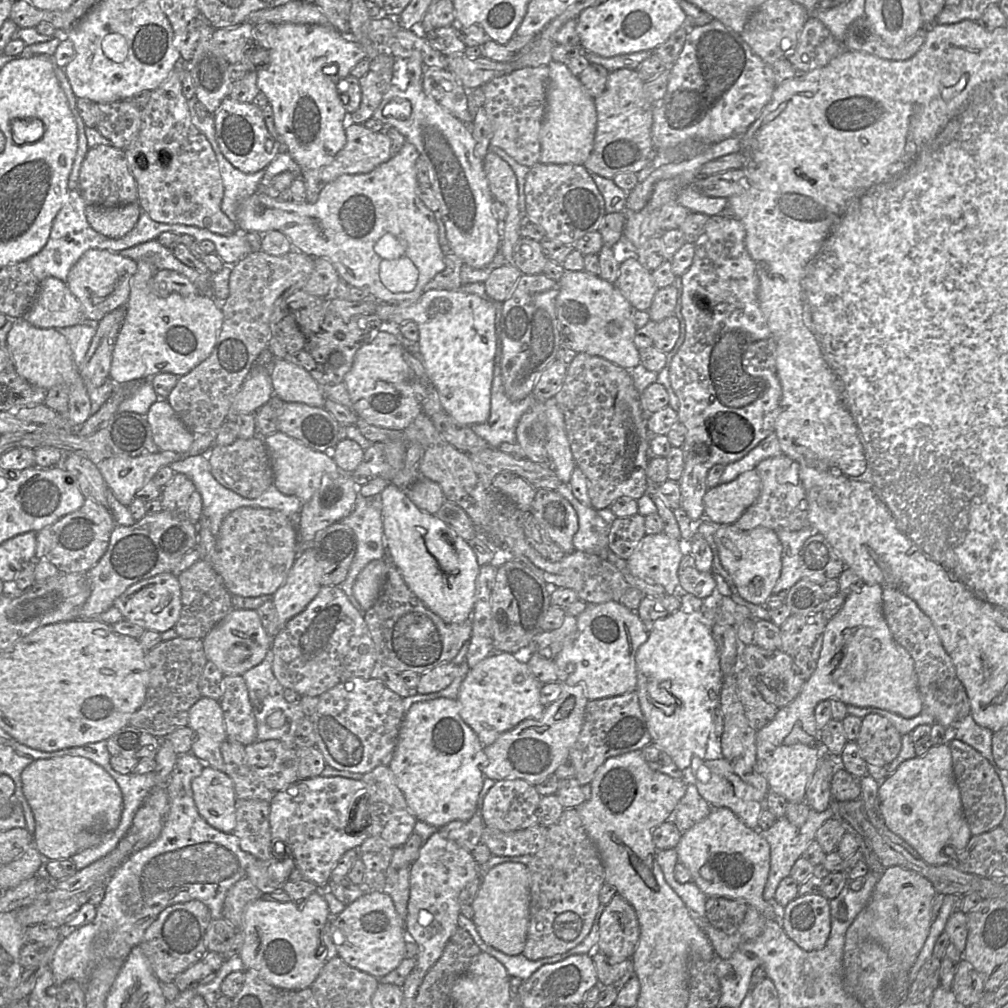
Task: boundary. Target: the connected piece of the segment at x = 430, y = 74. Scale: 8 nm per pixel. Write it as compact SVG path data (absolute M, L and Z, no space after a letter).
M425 67L422 86L440 106L470 127L467 91L450 70Z

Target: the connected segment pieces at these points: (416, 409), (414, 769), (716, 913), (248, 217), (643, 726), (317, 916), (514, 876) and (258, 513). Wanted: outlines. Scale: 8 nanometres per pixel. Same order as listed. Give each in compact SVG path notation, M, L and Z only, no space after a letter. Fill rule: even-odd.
M379 330L370 342L360 347L343 383L353 411L369 424L402 431L423 411L424 386L403 358L399 332Z
M441 697L410 707L388 766L416 819L439 829L455 820L468 821L475 814L485 764L484 746L462 720L458 701Z
M708 897L706 918L715 928L726 934L735 933L742 924L748 905L739 899Z
M406 141L401 150L388 161L365 174L344 174L329 182L320 190L316 203L295 203L273 198L257 191L240 204L237 211L238 229L246 232L264 234L278 230L285 234L301 252L314 258L329 260L337 270L340 278L350 286L369 292L379 303L409 305L416 302L428 289L436 274L445 269L444 255L438 241L438 226L434 213L422 202L418 195L419 183L416 175L416 162L420 157L416 147ZM386 233L392 233L404 241L404 255L412 260L418 269L418 279L413 290L409 292L392 292L381 281L379 268L383 260L374 251L375 243Z
M636 691L604 699L589 700L585 708L581 732L569 755L576 770L575 778L581 786L588 785L597 769L608 758L641 750L650 743L651 736Z
M322 890L311 893L300 902L277 902L261 897L250 902L243 913L241 929L244 944L239 954L245 969L253 970L267 983L285 990L310 988L327 961L318 959L321 931L329 918L329 907Z
M504 862L482 875L475 897L474 922L482 940L507 955L523 952L530 921L530 874L526 865Z
M239 507L222 521L216 535L215 571L232 595L273 595L300 553L298 527L278 510Z

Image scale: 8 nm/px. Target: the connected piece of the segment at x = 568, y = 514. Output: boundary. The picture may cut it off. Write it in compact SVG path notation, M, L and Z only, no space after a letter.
M537 489L530 513L566 555L575 550L573 537L579 528L578 516L570 502L556 490Z

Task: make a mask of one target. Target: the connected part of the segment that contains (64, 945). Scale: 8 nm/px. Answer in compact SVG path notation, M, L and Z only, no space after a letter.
M178 755L174 769L166 784L166 790L167 790L168 799L169 799L169 809L166 814L165 821L164 821L159 837L155 841L153 841L151 844L149 844L147 847L140 849L134 852L133 854L131 854L118 868L114 870L114 872L109 877L108 882L105 886L104 898L102 902L96 907L96 916L91 923L83 927L80 927L76 930L74 930L73 928L67 928L67 927L60 928L61 939L59 940L57 947L54 951L54 956L53 956L53 960L51 964L51 970L54 976L54 985L56 987L59 987L66 980L73 979L79 982L84 987L85 994L86 994L86 985L90 979L91 973L94 970L94 968L102 960L123 960L125 961L130 951L132 950L132 948L140 945L147 928L155 921L159 913L168 906L171 906L173 904L178 904L178 903L185 903L191 900L199 900L208 907L212 920L223 918L222 908L223 908L223 903L226 897L226 893L228 892L228 890L231 888L232 885L234 885L240 879L246 877L246 869L250 865L254 864L257 861L257 858L254 857L252 854L246 851L243 851L240 848L239 840L233 834L233 832L224 833L220 830L215 829L214 827L209 825L204 820L204 818L199 814L197 807L195 805L194 798L193 798L192 780L195 777L200 775L205 765L206 764L201 762L195 755L192 755L192 757L190 755L186 755L185 757Z

